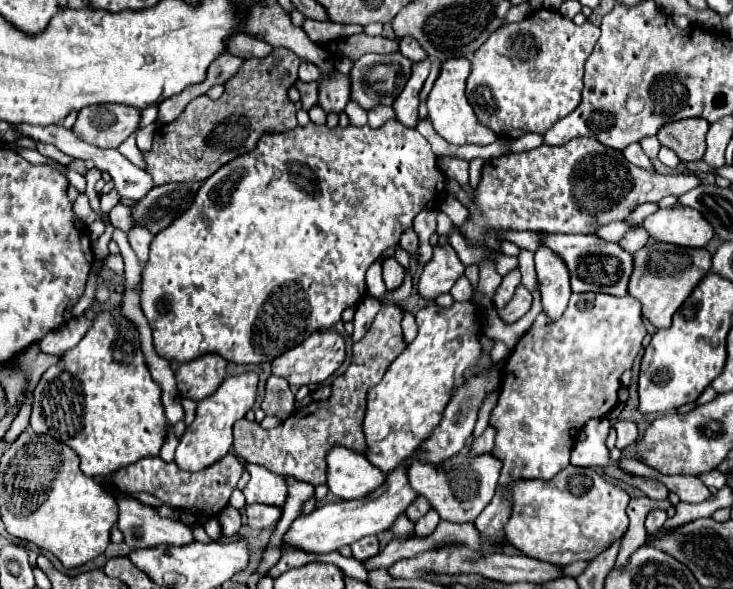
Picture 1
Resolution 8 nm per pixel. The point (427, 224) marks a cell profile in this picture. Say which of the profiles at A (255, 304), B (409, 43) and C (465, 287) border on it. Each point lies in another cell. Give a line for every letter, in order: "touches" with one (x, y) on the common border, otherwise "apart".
A: touches (416, 216)
B: apart
C: apart

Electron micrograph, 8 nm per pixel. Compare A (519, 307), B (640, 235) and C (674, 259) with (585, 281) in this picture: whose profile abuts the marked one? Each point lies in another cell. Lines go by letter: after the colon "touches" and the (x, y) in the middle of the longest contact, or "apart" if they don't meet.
A: apart
B: touches (624, 248)
C: touches (632, 274)

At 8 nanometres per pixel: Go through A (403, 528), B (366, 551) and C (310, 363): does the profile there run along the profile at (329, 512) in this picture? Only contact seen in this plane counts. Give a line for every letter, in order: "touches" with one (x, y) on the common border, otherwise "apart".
A: touches (396, 518)
B: touches (362, 538)
C: apart

